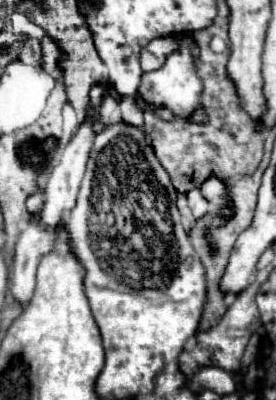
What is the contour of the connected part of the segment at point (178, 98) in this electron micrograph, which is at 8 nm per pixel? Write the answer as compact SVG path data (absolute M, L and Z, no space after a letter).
M180 36L180 50L170 54L166 58L166 64L160 70L142 74L140 96L146 102L164 104L166 108L170 108L178 116L188 116L190 110L194 110L198 106L198 96L202 92L202 82L200 82L200 78L196 76L196 70L194 70L194 58L196 56L198 56L198 48L194 46L194 42L188 40L186 36Z

